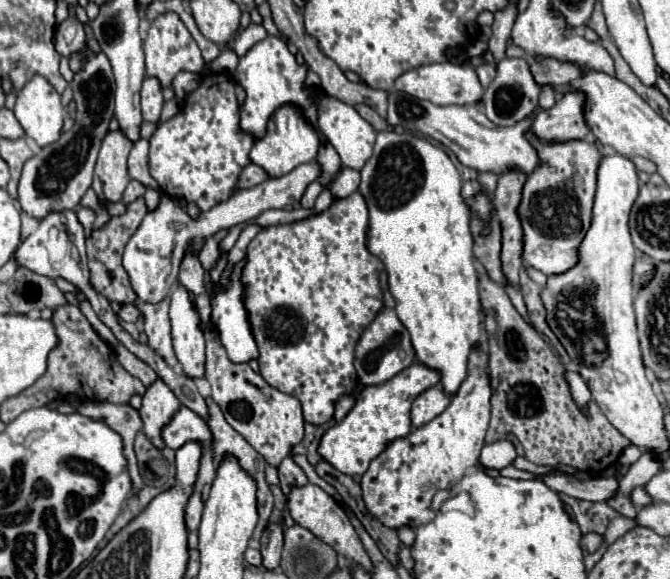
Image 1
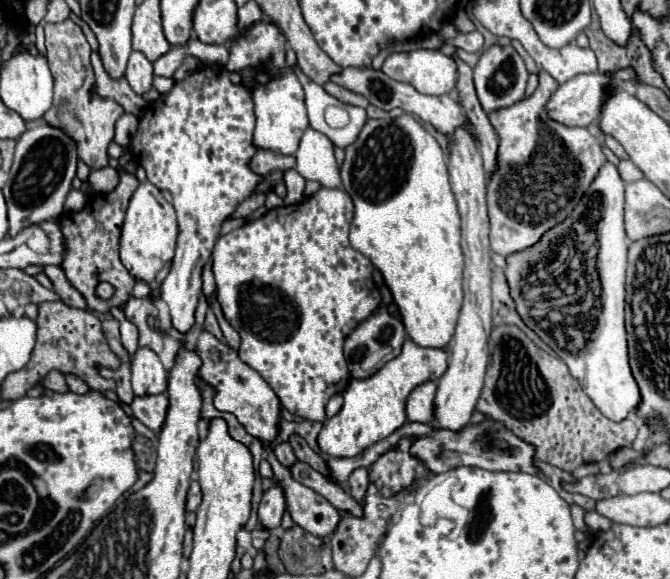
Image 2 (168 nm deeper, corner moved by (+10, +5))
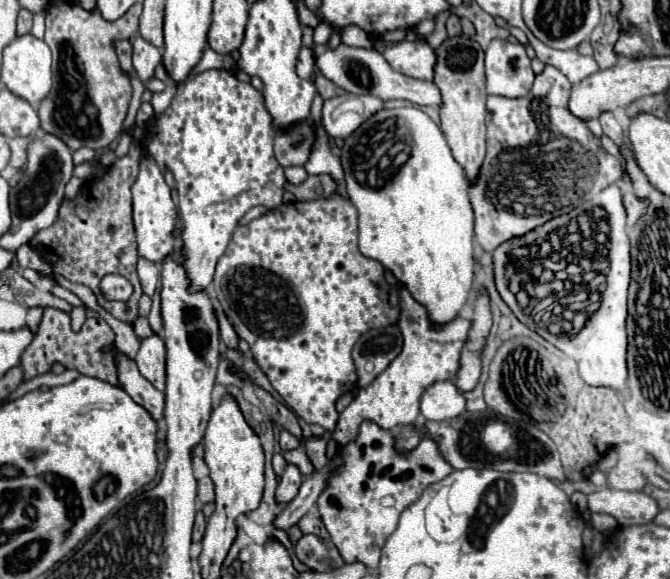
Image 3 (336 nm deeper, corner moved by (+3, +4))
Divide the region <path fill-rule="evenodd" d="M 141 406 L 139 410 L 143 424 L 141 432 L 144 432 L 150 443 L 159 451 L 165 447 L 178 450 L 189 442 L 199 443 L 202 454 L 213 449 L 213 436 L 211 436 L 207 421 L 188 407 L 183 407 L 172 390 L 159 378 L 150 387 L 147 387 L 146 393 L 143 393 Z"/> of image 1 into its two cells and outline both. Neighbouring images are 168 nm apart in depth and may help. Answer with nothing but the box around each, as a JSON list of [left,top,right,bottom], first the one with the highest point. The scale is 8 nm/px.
[[139,378,183,451],[162,407,213,454]]

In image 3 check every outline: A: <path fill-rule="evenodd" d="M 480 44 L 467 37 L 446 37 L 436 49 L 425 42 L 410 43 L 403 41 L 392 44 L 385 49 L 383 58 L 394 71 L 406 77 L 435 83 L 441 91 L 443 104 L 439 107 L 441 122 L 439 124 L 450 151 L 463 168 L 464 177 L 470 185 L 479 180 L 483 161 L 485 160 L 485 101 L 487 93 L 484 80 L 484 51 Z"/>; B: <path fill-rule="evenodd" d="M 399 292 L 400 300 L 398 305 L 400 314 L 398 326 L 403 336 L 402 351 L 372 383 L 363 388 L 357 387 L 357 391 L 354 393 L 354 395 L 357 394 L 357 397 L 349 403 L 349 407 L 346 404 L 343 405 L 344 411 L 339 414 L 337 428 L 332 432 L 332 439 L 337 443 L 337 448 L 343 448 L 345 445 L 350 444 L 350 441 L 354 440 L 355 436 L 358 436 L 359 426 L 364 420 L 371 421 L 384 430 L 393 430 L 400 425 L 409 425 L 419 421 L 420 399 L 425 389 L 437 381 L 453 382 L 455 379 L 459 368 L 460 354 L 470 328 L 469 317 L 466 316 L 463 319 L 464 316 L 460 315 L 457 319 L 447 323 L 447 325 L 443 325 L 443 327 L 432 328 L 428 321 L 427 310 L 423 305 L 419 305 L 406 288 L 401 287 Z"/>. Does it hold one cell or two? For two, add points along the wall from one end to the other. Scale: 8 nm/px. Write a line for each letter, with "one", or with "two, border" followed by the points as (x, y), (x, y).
A: two, border (435, 49), (436, 63), (434, 65), (432, 81)
B: one

